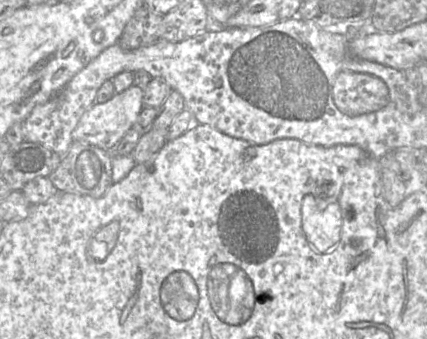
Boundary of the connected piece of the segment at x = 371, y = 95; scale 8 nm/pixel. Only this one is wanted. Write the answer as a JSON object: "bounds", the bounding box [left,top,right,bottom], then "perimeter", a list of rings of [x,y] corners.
{"bounds":[333,71,389,116],"perimeter":[[[342,71],[333,84],[336,107],[349,116],[378,111],[389,101],[388,87],[383,80],[367,73]]]}

